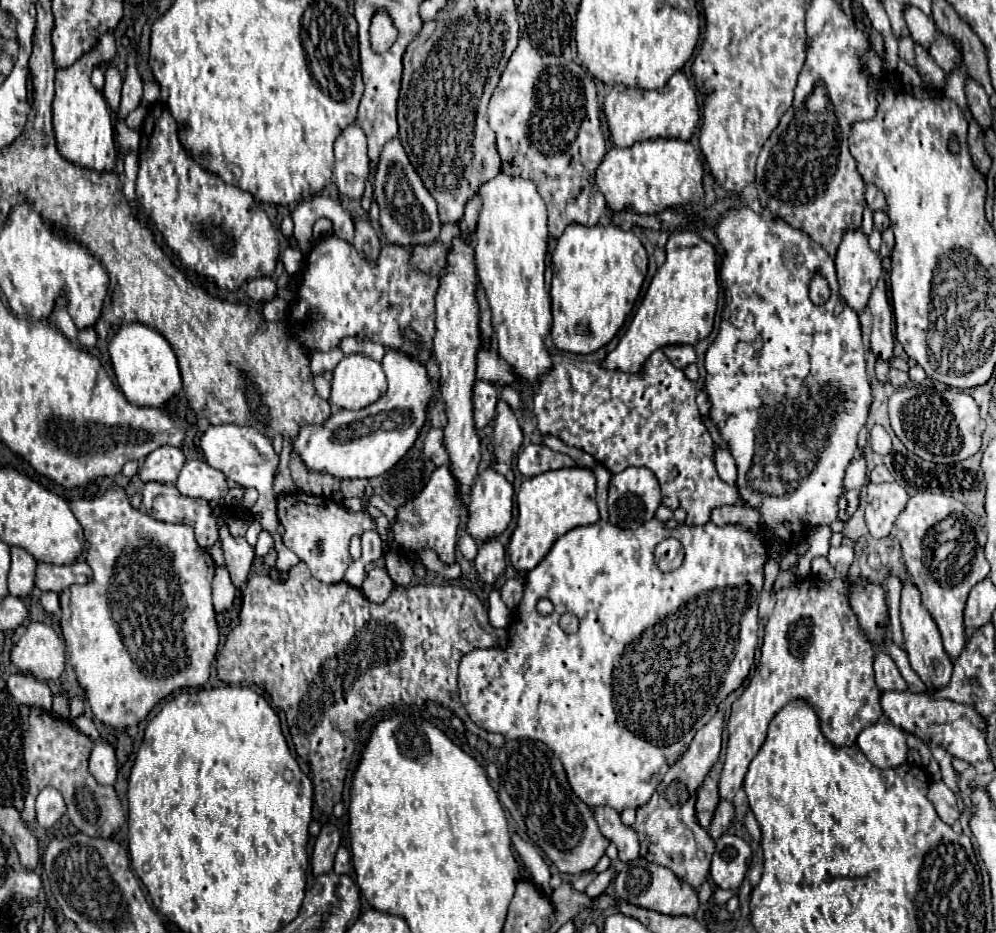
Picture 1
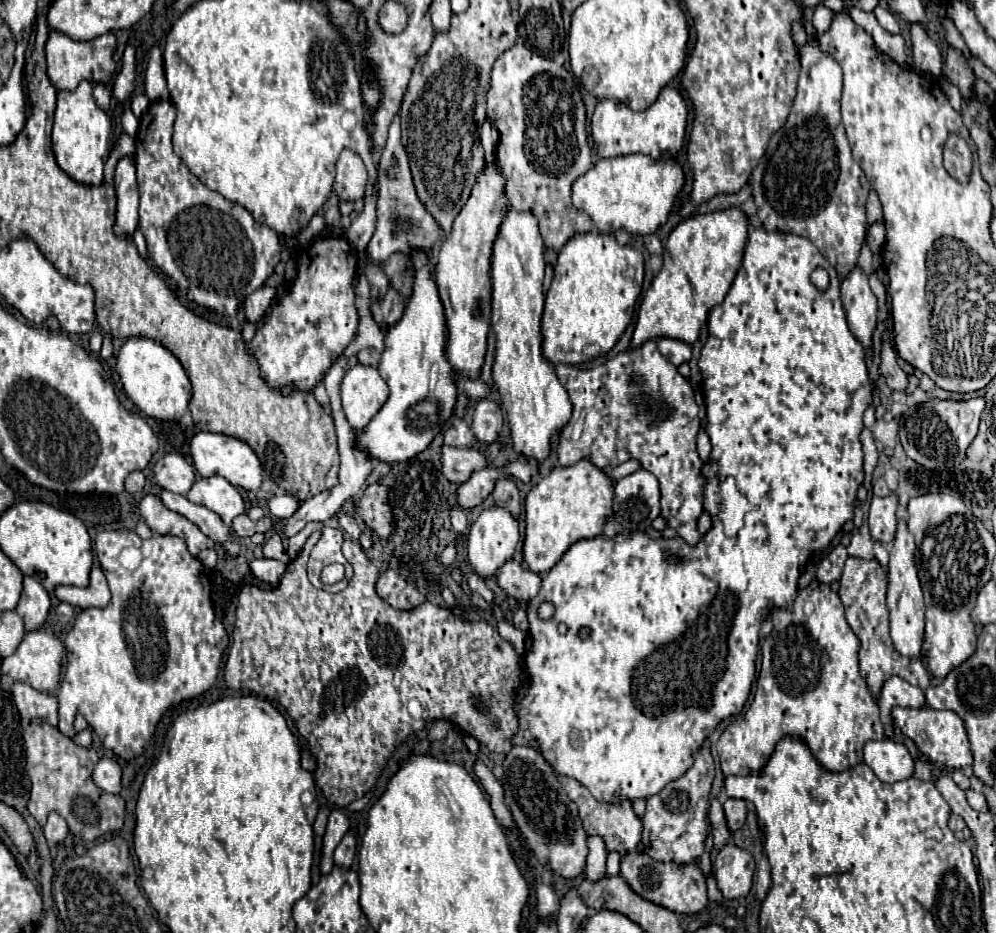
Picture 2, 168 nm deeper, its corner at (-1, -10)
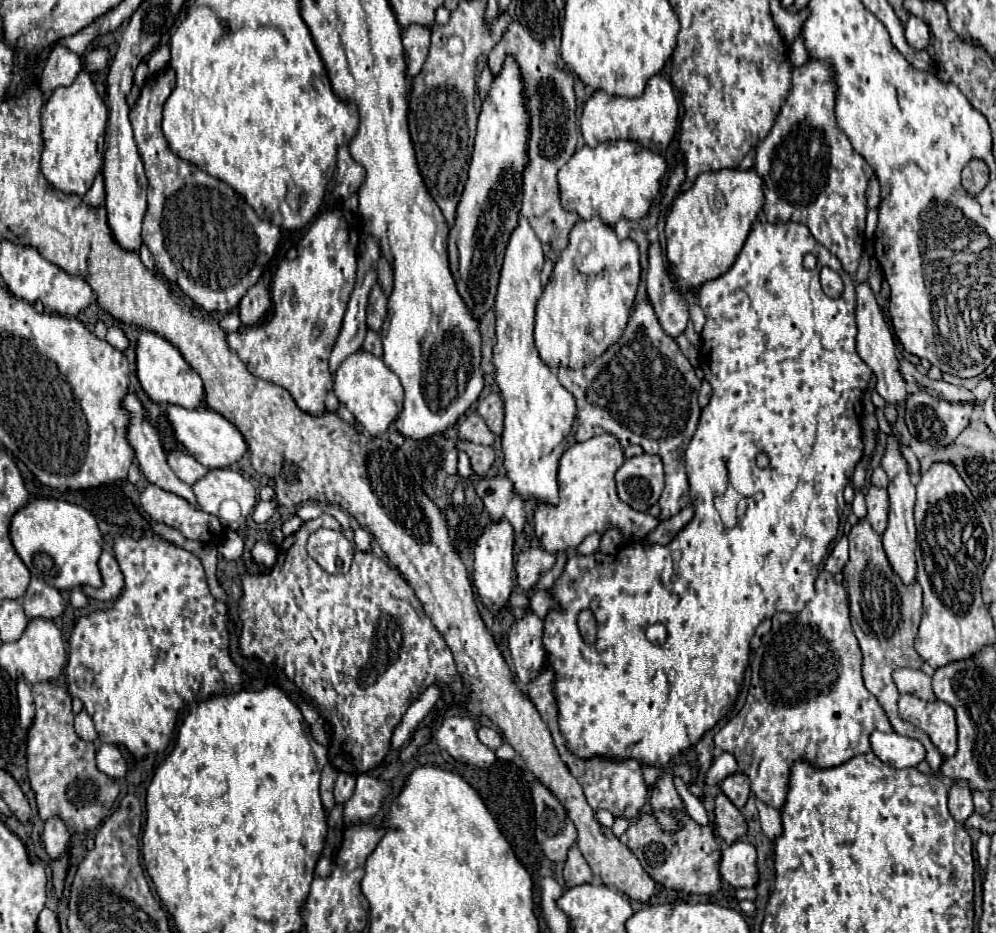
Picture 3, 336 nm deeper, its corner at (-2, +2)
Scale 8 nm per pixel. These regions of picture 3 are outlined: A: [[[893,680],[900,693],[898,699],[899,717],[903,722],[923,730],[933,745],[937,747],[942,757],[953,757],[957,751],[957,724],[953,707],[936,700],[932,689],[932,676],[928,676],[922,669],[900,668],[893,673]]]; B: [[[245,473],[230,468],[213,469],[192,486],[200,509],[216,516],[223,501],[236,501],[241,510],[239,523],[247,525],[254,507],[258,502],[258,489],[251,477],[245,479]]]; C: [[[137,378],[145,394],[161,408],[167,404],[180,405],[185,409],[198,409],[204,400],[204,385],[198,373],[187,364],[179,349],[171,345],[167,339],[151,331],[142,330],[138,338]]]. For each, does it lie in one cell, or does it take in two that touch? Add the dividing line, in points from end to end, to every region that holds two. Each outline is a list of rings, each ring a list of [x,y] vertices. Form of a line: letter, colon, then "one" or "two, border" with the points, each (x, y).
A: two, border (900, 694), (908, 692), (922, 700), (935, 700)
B: one
C: one

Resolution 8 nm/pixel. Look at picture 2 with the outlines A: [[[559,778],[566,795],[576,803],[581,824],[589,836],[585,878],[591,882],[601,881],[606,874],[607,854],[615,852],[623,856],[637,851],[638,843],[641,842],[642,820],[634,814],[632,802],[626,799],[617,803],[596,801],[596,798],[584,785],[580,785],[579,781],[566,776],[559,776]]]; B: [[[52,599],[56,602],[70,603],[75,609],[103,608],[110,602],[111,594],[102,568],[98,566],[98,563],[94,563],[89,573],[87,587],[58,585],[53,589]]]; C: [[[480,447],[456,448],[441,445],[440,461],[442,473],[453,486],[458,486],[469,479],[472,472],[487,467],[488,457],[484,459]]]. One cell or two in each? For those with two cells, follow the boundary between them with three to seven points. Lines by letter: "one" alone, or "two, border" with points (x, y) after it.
A: two, border (589, 836), (598, 836), (603, 841), (607, 853)
B: one
C: one

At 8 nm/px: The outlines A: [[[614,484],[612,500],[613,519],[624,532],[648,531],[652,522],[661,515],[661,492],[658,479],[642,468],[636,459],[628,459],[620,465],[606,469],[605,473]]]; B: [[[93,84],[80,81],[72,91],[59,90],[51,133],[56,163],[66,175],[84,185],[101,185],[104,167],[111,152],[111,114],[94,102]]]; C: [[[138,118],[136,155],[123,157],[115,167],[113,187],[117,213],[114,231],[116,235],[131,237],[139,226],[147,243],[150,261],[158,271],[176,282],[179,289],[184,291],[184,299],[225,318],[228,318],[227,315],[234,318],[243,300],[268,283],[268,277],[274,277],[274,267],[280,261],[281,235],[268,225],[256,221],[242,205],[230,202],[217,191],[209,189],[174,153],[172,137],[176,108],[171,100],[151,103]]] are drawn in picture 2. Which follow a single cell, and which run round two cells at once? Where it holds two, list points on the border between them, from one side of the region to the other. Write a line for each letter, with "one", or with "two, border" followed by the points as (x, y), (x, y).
A: two, border (641, 468), (627, 474), (613, 482)
B: one
C: two, border (133, 157), (138, 189), (139, 225)

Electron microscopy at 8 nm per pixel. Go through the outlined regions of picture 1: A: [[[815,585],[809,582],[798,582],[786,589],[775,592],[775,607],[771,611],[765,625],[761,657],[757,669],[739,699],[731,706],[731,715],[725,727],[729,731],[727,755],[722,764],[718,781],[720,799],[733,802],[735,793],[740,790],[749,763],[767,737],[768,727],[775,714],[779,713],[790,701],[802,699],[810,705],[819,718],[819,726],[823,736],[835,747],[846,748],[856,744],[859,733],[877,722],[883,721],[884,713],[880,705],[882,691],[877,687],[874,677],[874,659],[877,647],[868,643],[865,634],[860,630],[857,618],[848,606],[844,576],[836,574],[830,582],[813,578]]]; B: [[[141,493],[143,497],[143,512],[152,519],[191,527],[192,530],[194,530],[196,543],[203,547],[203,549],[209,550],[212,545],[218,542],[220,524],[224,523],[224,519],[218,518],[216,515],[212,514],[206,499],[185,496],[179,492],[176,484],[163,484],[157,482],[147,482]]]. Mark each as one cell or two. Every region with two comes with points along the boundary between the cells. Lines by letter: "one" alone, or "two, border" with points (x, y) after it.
A: one
B: one

